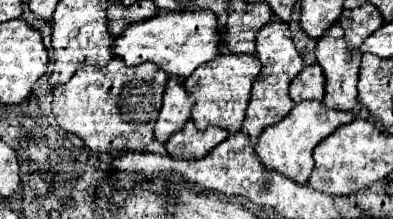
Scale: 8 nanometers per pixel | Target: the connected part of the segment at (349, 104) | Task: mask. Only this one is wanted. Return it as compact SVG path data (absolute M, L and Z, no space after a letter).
M335 22L329 26L329 30L317 40L315 56L317 62L323 68L325 74L325 98L323 104L327 108L337 108L337 110L353 110L357 104L357 78L359 78L359 62L361 62L361 52L353 50L345 40L343 40L343 28Z

